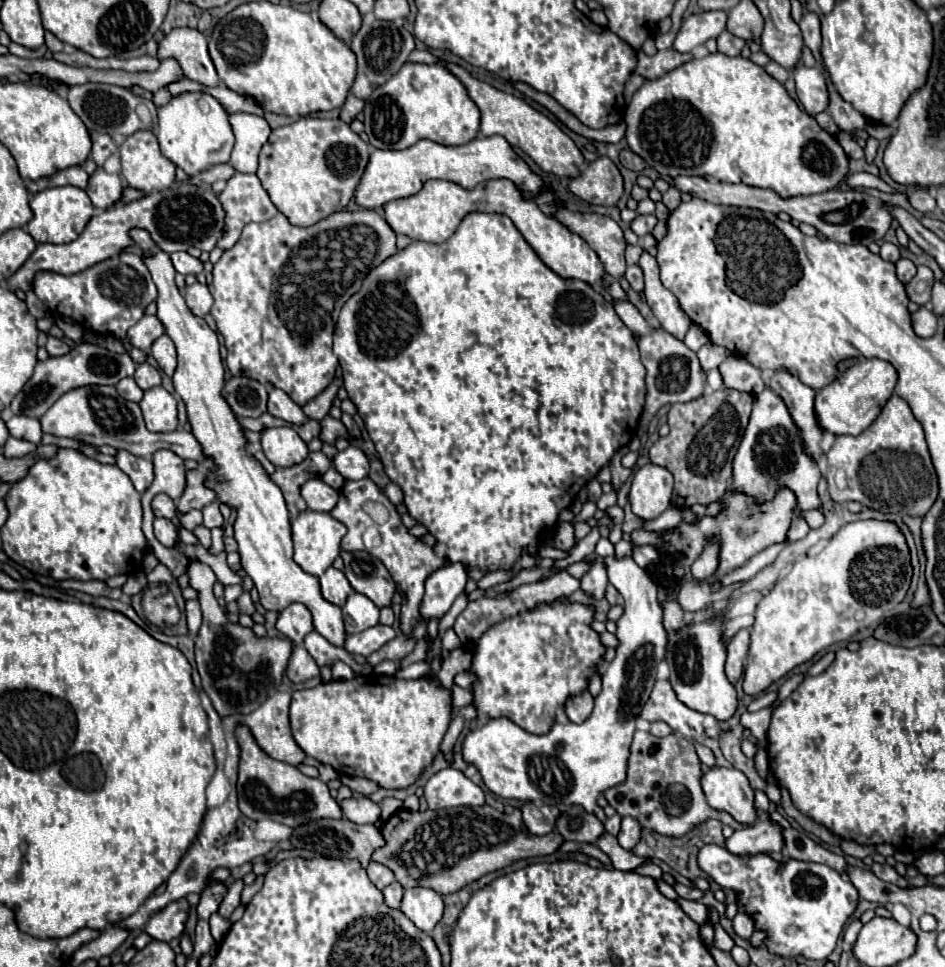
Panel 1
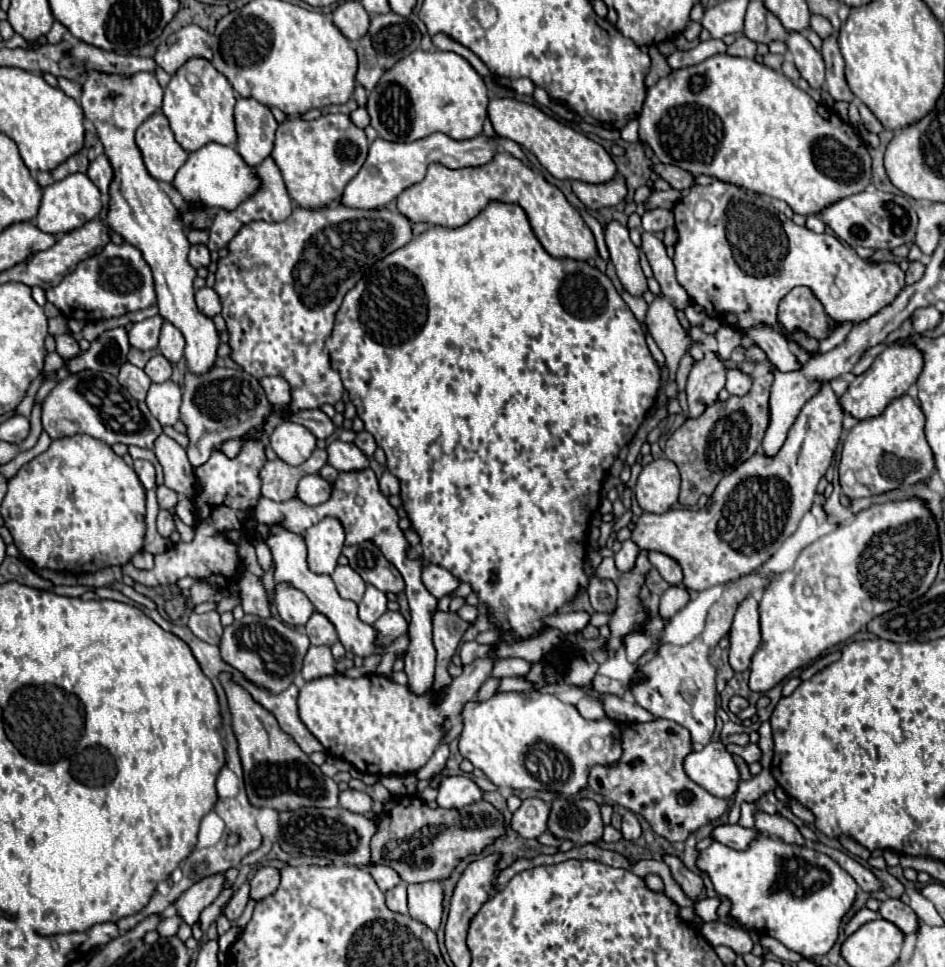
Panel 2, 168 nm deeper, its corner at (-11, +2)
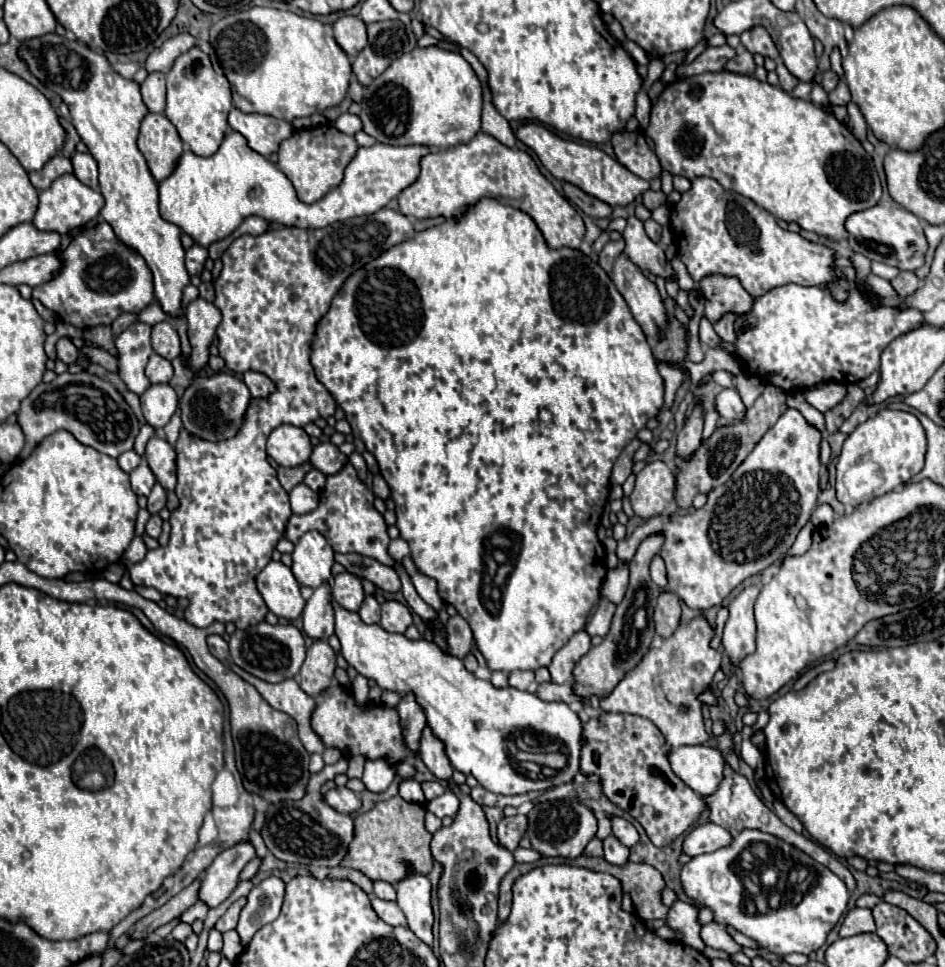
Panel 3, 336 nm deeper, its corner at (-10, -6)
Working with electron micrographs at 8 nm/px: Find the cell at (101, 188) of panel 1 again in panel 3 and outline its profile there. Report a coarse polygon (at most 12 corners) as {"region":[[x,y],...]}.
{"region":[[91,154],[71,158],[75,176],[89,188],[99,190],[97,162]]}

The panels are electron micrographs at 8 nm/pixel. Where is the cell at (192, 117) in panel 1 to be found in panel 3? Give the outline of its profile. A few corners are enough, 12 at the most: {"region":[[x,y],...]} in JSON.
{"region":[[199,48],[167,74],[165,116],[213,156],[233,108],[229,82]]}

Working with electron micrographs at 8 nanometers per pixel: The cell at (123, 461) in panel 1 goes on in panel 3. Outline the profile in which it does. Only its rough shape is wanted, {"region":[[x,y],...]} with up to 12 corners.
{"region":[[143,462],[131,472],[137,496],[149,496],[155,484],[151,468]]}

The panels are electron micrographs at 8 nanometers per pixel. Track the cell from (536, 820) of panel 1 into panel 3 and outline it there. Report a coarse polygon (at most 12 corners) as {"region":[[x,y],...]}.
{"region":[[525,814],[503,818],[499,844],[513,852],[527,834]]}

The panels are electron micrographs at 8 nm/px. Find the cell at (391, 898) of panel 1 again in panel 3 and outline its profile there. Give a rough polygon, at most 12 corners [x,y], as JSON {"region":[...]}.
{"region":[[371,898],[373,910],[389,926],[407,926],[397,902]]}

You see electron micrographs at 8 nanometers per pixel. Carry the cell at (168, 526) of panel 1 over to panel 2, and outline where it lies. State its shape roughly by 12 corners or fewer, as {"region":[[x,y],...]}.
{"region":[[168,510],[158,512],[158,534],[168,538],[176,530]]}

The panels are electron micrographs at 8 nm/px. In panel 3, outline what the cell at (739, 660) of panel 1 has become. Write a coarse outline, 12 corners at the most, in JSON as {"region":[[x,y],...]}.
{"region":[[759,586],[729,602],[723,648],[733,666],[755,652]]}

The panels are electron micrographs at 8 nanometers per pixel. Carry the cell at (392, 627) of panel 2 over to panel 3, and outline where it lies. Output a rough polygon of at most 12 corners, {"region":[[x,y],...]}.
{"region":[[401,602],[381,606],[381,626],[403,634],[411,626],[411,612]]}

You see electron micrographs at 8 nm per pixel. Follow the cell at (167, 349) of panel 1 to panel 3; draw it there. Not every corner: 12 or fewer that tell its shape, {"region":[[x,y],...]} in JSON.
{"region":[[169,322],[153,326],[151,344],[167,360],[181,356],[179,336]]}

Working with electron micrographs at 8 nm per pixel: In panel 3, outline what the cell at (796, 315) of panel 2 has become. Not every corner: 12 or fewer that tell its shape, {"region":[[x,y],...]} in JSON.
{"region":[[787,284],[723,348],[785,392],[853,384],[919,310]]}

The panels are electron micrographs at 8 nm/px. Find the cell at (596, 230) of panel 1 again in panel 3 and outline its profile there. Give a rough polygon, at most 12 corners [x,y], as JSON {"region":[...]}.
{"region":[[625,254],[611,280],[647,336],[665,332],[657,286]]}

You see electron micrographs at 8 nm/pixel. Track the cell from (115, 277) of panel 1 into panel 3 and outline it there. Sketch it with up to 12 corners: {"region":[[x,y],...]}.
{"region":[[107,222],[79,234],[33,298],[77,328],[155,300]]}

